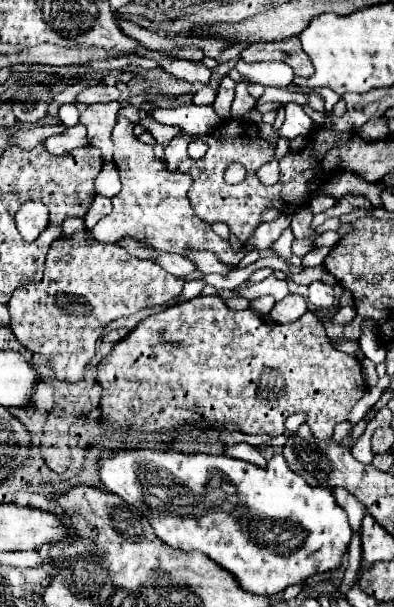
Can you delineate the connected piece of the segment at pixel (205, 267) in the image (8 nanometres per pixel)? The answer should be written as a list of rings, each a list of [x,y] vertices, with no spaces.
[[[186,251],[184,253],[186,259],[190,259],[196,265],[196,271],[208,275],[208,273],[228,273],[228,265],[224,265],[222,261],[218,261],[218,257],[210,251]]]

